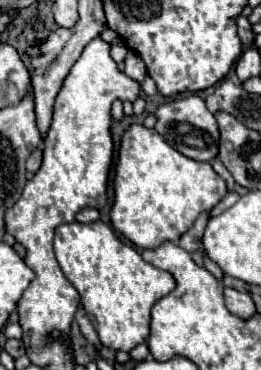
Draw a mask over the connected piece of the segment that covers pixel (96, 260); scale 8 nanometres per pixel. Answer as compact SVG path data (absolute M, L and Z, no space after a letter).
M103 221L63 223L55 229L55 255L73 287L81 295L99 341L113 351L131 351L149 337L151 307L155 301L175 289L171 273L145 263L141 255L119 237Z

